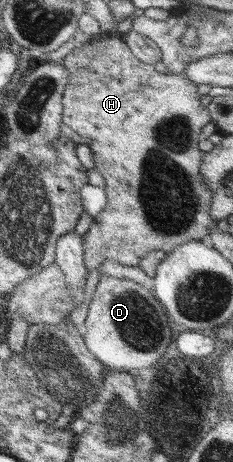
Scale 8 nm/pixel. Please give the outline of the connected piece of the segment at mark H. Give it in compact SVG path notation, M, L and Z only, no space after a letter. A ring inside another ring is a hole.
M114 33L94 37L85 44L76 44L74 50L62 59L60 65L68 73L68 82L61 100L61 123L64 123L82 139L88 141L86 145L91 149L94 169L104 178L105 206L93 217L93 222L83 235L83 266L85 267L86 277L89 271L96 271L105 261L113 261L122 265L122 267L134 267L147 253L172 251L177 245L185 241L200 241L200 238L204 235L209 235L209 229L214 225L209 216L212 192L206 188L199 174L199 165L203 153L198 149L197 143L201 140L200 131L206 123L210 122L210 117L206 109L200 106L200 96L194 83L188 82L184 78L184 73L167 73L166 75L157 73L152 66L141 63L134 58L120 36Z

